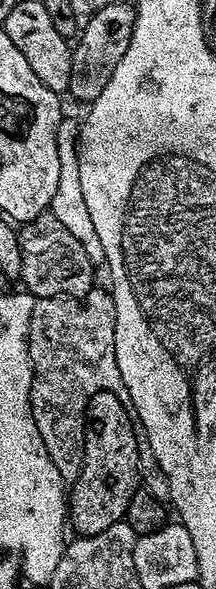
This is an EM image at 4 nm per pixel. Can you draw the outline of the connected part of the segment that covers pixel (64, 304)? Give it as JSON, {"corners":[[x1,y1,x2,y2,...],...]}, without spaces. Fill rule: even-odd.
{"corners":[[105,287,91,288,87,296,39,296,34,301,30,329,28,330,28,350,30,365,34,371,30,387,30,409,44,438,44,450,52,458,52,466,60,474,63,482,72,482,82,469,84,438,86,437,86,407,95,392,109,390,125,393,124,378,120,378,120,366,116,366,116,306,114,297]]}

